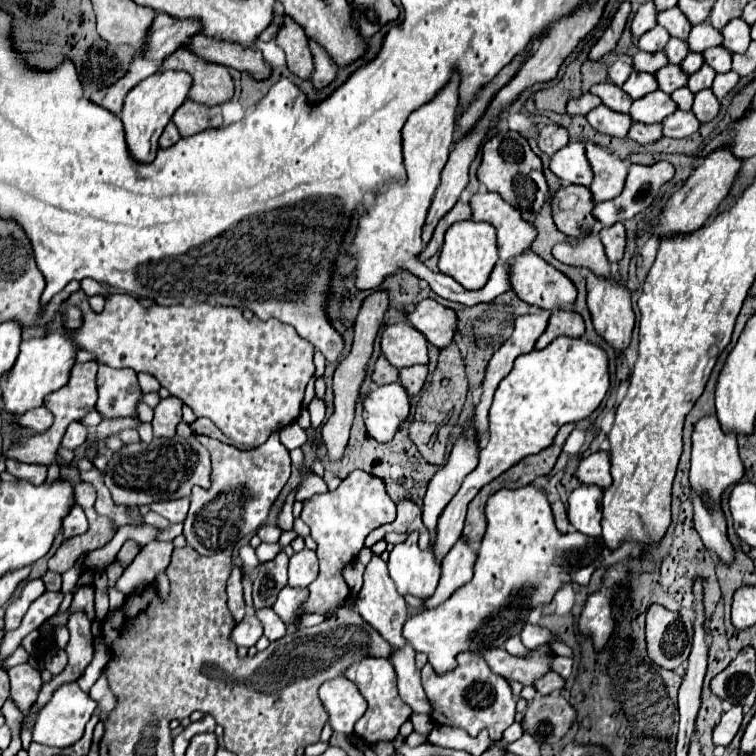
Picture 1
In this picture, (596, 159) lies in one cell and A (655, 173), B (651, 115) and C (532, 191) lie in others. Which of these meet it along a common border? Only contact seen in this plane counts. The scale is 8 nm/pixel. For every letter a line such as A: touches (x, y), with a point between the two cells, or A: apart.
A: touches (618, 192)
B: apart
C: apart

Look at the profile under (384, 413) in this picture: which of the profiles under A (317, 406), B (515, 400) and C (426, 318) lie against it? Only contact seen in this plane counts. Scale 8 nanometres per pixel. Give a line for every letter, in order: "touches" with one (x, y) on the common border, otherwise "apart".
A: apart
B: apart
C: apart

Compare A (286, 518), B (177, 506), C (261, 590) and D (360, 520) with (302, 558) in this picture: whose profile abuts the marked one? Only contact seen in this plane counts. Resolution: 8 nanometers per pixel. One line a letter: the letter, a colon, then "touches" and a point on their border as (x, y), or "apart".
A: apart
B: apart
C: touches (287, 571)
D: touches (318, 567)

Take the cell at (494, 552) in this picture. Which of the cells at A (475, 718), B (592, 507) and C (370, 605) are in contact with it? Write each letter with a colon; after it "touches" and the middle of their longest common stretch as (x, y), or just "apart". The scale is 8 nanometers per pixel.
A: touches (456, 661)
B: touches (592, 536)
C: touches (402, 628)

